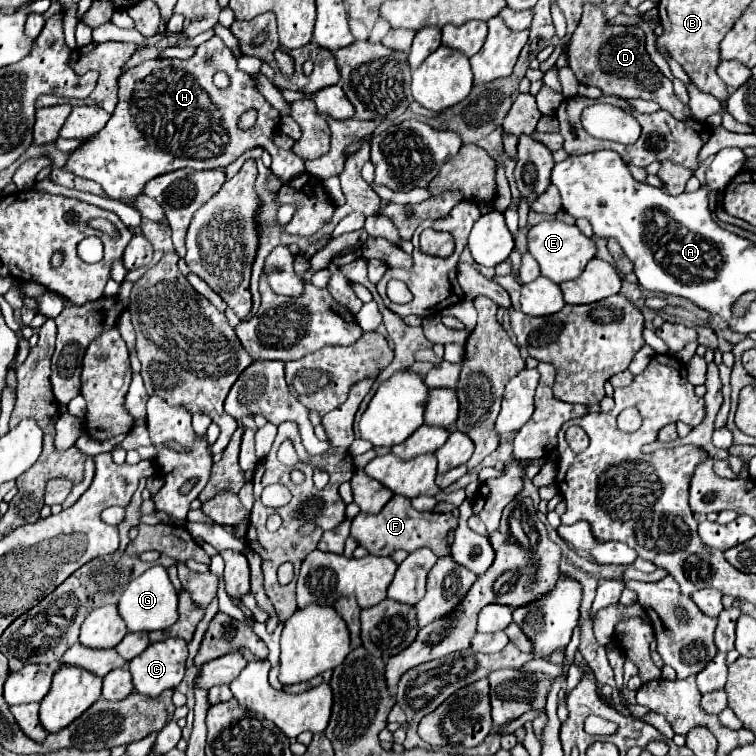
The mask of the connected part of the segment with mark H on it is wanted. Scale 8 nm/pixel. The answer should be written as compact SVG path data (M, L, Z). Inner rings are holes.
M212 36L208 42L196 48L196 54L188 60L178 58L164 58L164 60L146 60L126 72L120 74L118 80L118 104L116 112L108 120L108 124L94 136L90 136L78 150L68 154L68 160L64 164L66 172L72 172L80 178L88 178L98 182L106 194L114 200L120 198L134 198L142 192L144 184L160 174L178 170L178 168L192 168L192 170L212 170L212 168L224 168L232 164L242 152L262 146L272 156L274 174L282 178L282 182L288 182L290 178L304 172L304 160L296 156L292 150L280 150L272 144L272 134L278 130L280 112L266 102L266 98L256 90L252 78L246 72L240 72L236 68L234 52L222 42L220 36ZM224 70L232 78L232 86L228 90L220 90L214 86L212 76ZM248 110L258 110L258 120L250 130L238 130L236 120L238 116Z

